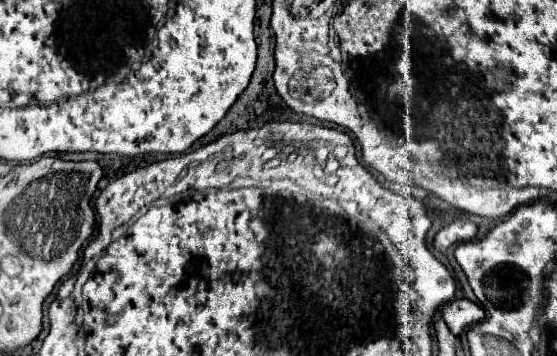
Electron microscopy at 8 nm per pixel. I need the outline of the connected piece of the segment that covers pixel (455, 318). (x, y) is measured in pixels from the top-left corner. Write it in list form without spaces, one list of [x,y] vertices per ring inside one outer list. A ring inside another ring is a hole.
[[[453,299],[443,307],[443,319],[449,325],[449,331],[459,335],[463,329],[485,319],[485,311],[469,299]]]

